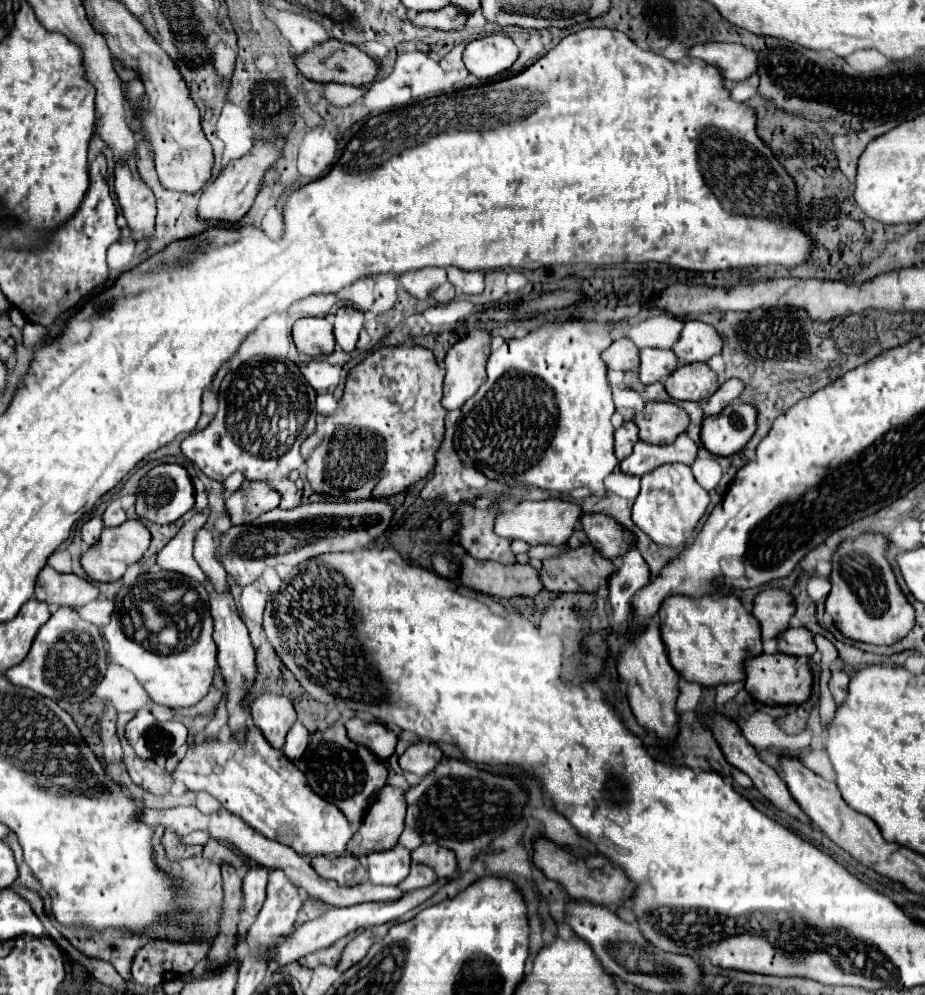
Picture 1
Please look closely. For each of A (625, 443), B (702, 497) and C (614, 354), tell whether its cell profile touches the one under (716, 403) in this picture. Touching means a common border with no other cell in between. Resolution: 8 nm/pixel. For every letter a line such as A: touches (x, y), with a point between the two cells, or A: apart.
A: apart
B: apart
C: apart

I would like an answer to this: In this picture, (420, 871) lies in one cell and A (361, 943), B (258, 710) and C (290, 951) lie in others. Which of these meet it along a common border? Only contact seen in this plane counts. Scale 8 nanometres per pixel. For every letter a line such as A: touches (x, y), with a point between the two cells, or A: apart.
A: apart
B: apart
C: touches (421, 887)

